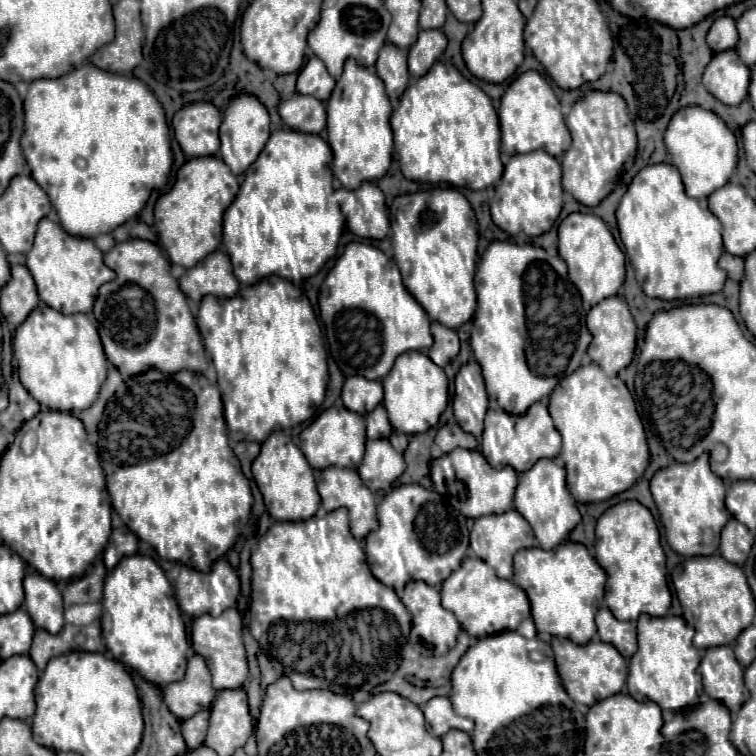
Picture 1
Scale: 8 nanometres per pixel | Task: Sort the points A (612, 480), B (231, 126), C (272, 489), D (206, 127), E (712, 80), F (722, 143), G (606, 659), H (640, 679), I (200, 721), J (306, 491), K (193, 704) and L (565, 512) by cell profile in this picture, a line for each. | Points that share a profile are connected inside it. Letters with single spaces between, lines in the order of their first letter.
A
B
C J
D
E
F
G
H
I
K
L

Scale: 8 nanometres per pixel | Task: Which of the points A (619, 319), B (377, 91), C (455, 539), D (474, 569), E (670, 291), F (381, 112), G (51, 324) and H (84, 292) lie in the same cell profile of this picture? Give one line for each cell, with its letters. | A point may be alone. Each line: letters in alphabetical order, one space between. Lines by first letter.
A
B F
C
D
E
G
H

